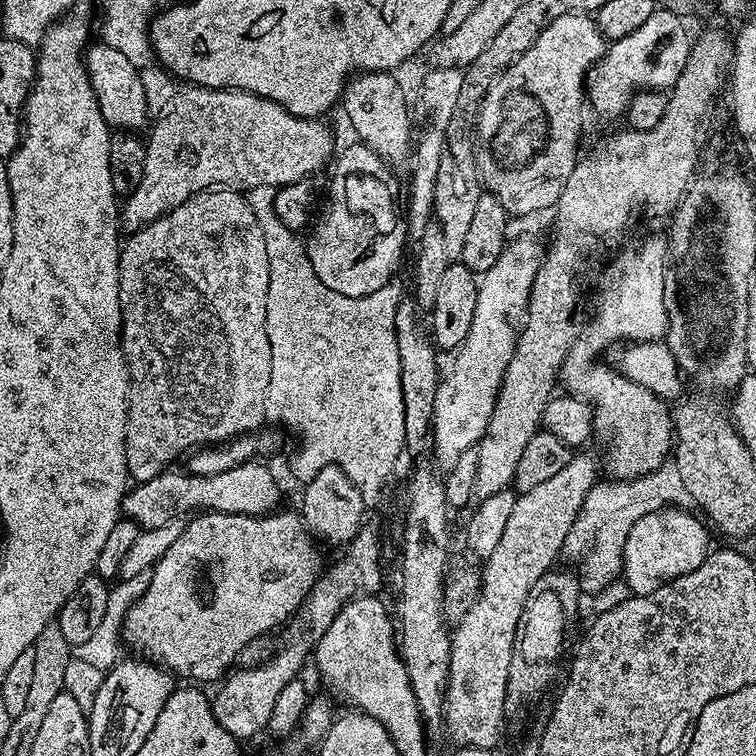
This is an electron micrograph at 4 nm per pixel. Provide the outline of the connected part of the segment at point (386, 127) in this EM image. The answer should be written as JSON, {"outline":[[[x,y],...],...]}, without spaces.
{"outline":[[[360,70],[345,84],[342,93],[342,105],[344,104],[344,112],[356,131],[355,139],[370,148],[381,161],[389,160],[392,164],[399,160],[407,161],[414,144],[408,100],[394,77],[392,72]]]}

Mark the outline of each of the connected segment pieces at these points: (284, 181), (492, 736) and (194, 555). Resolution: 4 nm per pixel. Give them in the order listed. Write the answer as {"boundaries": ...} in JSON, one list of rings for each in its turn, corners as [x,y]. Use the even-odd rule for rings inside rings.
{"boundaries":[[[[193,84],[179,89],[151,125],[152,132],[145,143],[142,181],[125,199],[118,214],[121,233],[126,236],[136,233],[200,192],[217,188],[247,192],[255,186],[284,187],[309,179],[334,154],[334,140],[320,123],[314,118],[294,116],[280,104],[240,89],[203,88]]],[[[573,455],[572,461],[562,466],[562,470],[554,474],[554,478],[534,486],[534,490],[517,495],[514,511],[506,521],[506,530],[502,533],[498,547],[494,549],[494,554],[490,554],[483,561],[478,602],[470,606],[470,614],[466,614],[466,618],[462,618],[462,622],[455,625],[451,633],[452,649],[448,663],[444,719],[447,735],[452,735],[453,745],[462,748],[496,748],[495,744],[500,740],[500,731],[504,728],[504,720],[506,721],[504,704],[507,701],[507,679],[510,676],[512,643],[515,640],[518,620],[534,582],[542,578],[555,565],[552,563],[555,562],[556,556],[558,560],[563,553],[566,534],[570,534],[570,526],[578,518],[582,502],[588,491],[598,483],[596,464],[598,468],[598,460],[592,456]]],[[[205,511],[204,516],[196,516],[187,521],[185,530],[175,539],[174,544],[163,554],[162,558],[157,561],[153,568],[153,578],[149,589],[132,606],[125,616],[122,640],[125,645],[132,647],[133,653],[139,654],[143,659],[167,670],[169,673],[188,672],[189,681],[200,682],[196,680],[216,680],[219,681],[239,661],[244,647],[250,642],[264,638],[267,632],[272,632],[276,627],[287,625],[300,611],[300,605],[310,594],[310,590],[316,581],[322,575],[320,568],[320,552],[317,541],[311,532],[304,527],[303,520],[295,511],[280,512],[273,511],[271,514],[259,516],[235,516],[229,512]]]]}

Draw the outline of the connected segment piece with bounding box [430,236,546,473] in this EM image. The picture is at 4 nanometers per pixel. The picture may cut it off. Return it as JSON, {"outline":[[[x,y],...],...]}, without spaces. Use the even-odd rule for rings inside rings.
{"outline":[[[536,236],[509,239],[502,250],[502,258],[479,277],[477,305],[473,322],[465,342],[452,357],[452,369],[446,372],[434,394],[432,419],[432,447],[435,467],[441,473],[449,472],[458,462],[458,454],[480,443],[486,426],[496,409],[496,396],[504,384],[504,372],[510,358],[516,353],[517,329],[512,329],[511,316],[525,311],[531,297],[535,275],[543,264],[546,244]]]}

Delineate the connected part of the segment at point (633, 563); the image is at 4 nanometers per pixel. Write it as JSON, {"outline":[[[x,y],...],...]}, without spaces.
{"outline":[[[669,506],[661,512],[646,514],[638,518],[638,522],[634,522],[630,538],[626,538],[622,569],[622,580],[628,583],[627,591],[631,595],[654,594],[658,586],[682,574],[690,574],[690,570],[698,570],[698,566],[702,566],[710,551],[708,532],[704,529],[705,521],[695,511],[688,511],[692,510]]]}

